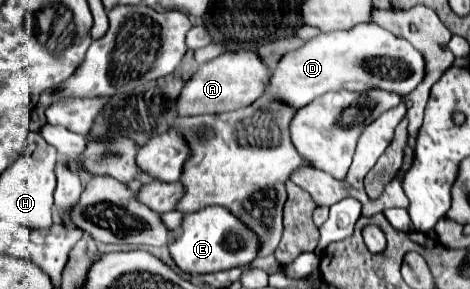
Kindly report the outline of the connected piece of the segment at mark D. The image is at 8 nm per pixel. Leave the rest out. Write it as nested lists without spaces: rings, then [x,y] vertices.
[[[360,23],[348,31],[320,33],[308,39],[300,49],[286,53],[266,85],[268,95],[280,103],[300,109],[328,91],[368,91],[384,89],[408,95],[424,79],[422,55],[402,37],[388,33],[374,23]]]

